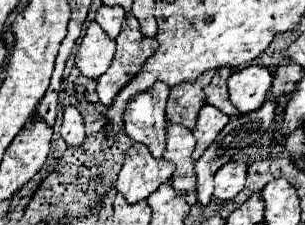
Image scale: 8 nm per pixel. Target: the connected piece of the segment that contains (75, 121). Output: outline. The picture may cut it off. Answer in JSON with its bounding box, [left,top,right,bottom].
[60,106,84,146]

